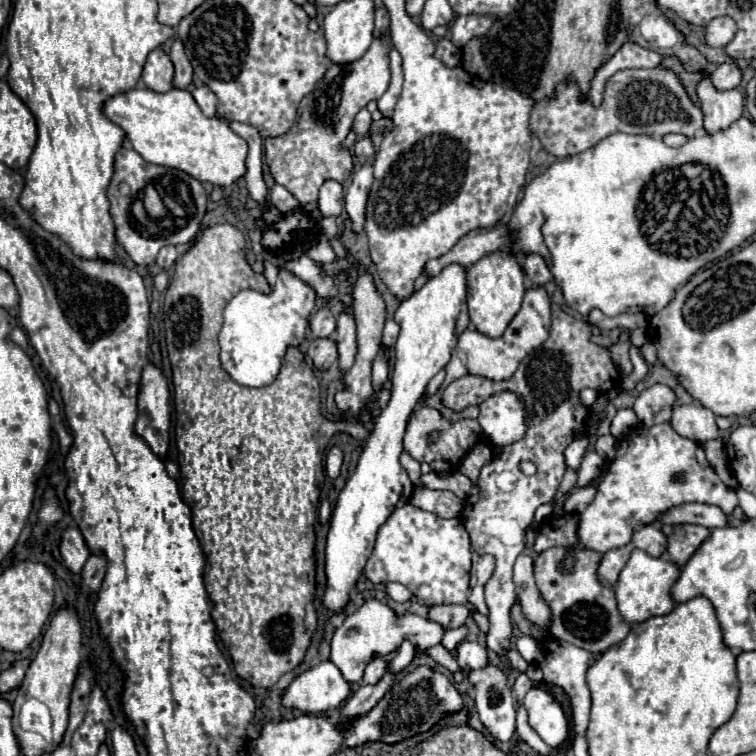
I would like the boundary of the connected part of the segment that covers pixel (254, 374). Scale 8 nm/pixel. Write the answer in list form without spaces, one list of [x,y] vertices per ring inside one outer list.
[[[278,268],[276,284],[268,294],[258,290],[240,290],[224,308],[224,326],[220,330],[222,368],[242,386],[262,388],[274,382],[280,364],[290,346],[300,346],[308,332],[308,318],[316,306],[316,290],[288,272]]]

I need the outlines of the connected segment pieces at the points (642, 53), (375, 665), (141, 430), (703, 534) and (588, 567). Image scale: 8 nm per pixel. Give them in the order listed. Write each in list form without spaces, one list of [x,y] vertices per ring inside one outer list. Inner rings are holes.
[[[626,42],[594,76],[592,88],[590,88],[590,100],[594,106],[600,106],[604,100],[604,88],[606,82],[624,68],[658,68],[660,62],[664,60],[662,54],[654,50],[646,50],[638,46],[636,42]]]
[[[374,658],[364,670],[364,684],[376,684],[376,680],[380,680],[384,672],[386,672],[386,660]]]
[[[146,364],[142,370],[140,396],[138,396],[138,420],[134,432],[150,446],[150,450],[166,458],[170,444],[170,396],[166,378],[160,368]]]
[[[694,524],[674,526],[674,532],[668,536],[668,556],[676,566],[684,566],[692,554],[700,548],[702,542],[710,538],[710,530]]]
[[[570,546],[550,548],[538,554],[534,560],[536,586],[552,612],[550,634],[558,640],[566,640],[592,654],[606,652],[612,644],[618,644],[630,632],[630,624],[618,612],[614,590],[608,586],[602,586],[598,580],[600,560],[602,560],[602,554],[596,550],[570,548]],[[566,556],[574,556],[574,566],[570,572],[560,570],[560,564]]]

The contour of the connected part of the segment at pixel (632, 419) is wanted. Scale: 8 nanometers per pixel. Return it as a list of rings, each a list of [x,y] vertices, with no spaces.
[[[622,408],[616,412],[612,424],[610,424],[610,432],[614,438],[622,438],[626,436],[632,428],[638,426],[638,416],[632,408]]]

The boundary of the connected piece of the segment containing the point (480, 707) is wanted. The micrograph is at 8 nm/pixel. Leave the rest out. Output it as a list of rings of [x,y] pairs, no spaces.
[[[488,664],[482,670],[470,672],[468,682],[476,688],[476,710],[488,734],[496,742],[508,742],[516,732],[516,708],[506,672]]]

